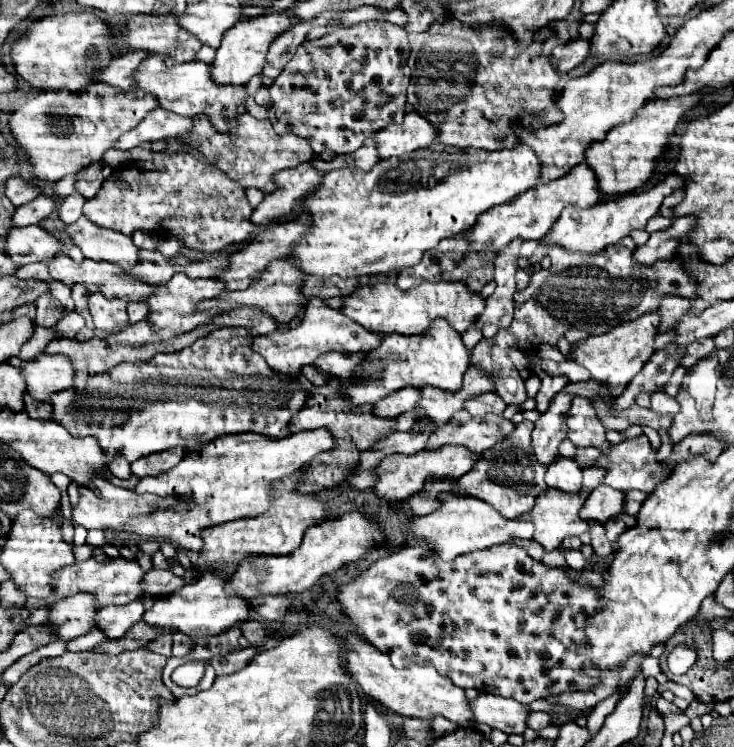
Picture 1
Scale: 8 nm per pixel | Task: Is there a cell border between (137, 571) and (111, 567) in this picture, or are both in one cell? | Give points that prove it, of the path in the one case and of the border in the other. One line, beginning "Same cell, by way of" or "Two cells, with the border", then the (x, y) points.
Same cell, by way of (124, 569)

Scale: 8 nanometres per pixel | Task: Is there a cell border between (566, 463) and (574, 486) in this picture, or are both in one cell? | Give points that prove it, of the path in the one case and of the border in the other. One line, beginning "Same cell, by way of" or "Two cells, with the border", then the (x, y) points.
Same cell, by way of (572, 476)

